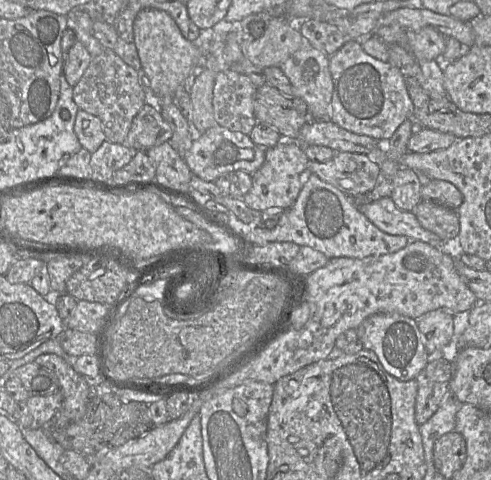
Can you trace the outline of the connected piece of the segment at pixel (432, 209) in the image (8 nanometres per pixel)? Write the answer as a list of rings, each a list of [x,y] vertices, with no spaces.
[[[421,200],[412,213],[424,229],[436,234],[442,242],[454,239],[459,234],[460,223],[456,210],[430,200]]]

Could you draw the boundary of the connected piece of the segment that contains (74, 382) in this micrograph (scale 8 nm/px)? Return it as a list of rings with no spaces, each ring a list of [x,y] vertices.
[[[42,354],[35,359],[35,363],[53,373],[59,382],[63,402],[56,420],[64,422],[80,420],[86,411],[91,382],[96,381],[90,381],[78,374],[70,363],[55,354]]]

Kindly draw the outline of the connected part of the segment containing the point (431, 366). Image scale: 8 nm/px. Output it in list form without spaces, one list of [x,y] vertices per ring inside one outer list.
[[[445,359],[429,361],[417,375],[418,392],[415,419],[418,425],[427,422],[438,410],[449,390],[453,364]]]

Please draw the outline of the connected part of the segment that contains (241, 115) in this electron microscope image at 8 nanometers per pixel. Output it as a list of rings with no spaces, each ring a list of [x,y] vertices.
[[[225,69],[219,72],[213,89],[216,122],[230,131],[250,135],[257,123],[254,96],[257,87],[246,75]]]

